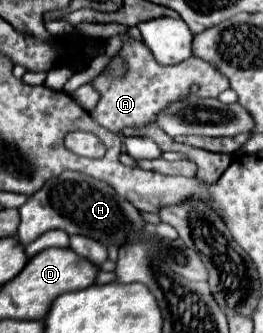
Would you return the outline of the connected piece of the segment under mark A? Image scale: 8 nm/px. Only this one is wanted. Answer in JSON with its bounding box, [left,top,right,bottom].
[90,41,230,133]

